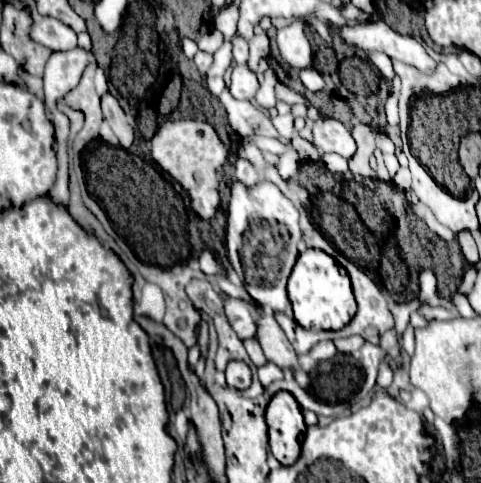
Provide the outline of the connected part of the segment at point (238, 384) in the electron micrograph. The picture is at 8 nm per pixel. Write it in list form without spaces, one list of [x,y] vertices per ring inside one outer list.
[[[230,361],[226,367],[226,381],[230,387],[246,389],[250,387],[250,369],[244,361]]]

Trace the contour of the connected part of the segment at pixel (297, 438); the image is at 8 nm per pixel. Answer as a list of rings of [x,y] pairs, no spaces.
[[[278,391],[266,407],[270,451],[282,465],[294,465],[306,433],[306,423],[296,399],[288,391]]]

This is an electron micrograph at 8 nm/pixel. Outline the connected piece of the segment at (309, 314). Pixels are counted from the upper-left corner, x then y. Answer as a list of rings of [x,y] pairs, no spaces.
[[[306,249],[298,255],[288,279],[288,297],[292,301],[294,319],[306,329],[318,327],[336,331],[342,329],[356,313],[356,301],[346,269],[320,249]]]

